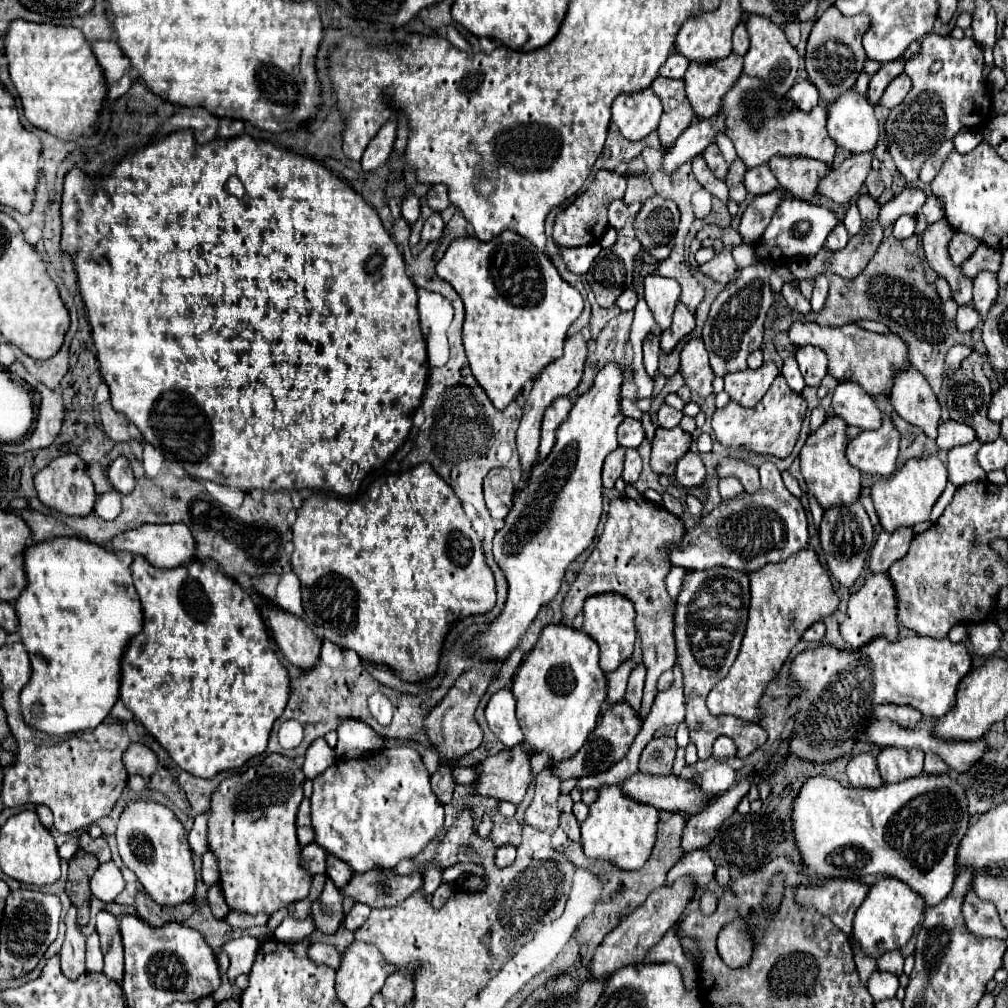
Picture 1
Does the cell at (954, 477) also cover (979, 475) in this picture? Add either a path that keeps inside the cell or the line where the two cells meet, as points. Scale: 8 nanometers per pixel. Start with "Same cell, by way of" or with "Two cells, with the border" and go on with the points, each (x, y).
Same cell, by way of (966, 475)

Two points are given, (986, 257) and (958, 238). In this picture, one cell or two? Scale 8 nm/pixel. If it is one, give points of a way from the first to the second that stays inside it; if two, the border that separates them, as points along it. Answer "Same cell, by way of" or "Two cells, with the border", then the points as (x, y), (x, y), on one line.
Two cells, with the border (960, 266), (969, 257), (973, 256), (973, 253), (975, 253), (980, 243)

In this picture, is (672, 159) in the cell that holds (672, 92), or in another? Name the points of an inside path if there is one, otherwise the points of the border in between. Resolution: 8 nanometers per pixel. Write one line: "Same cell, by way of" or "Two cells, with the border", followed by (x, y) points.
Two cells, with the border (664, 148), (674, 145), (676, 138), (679, 138), (680, 134), (683, 134), (684, 130), (687, 129), (687, 127), (692, 123), (692, 120), (696, 118)

